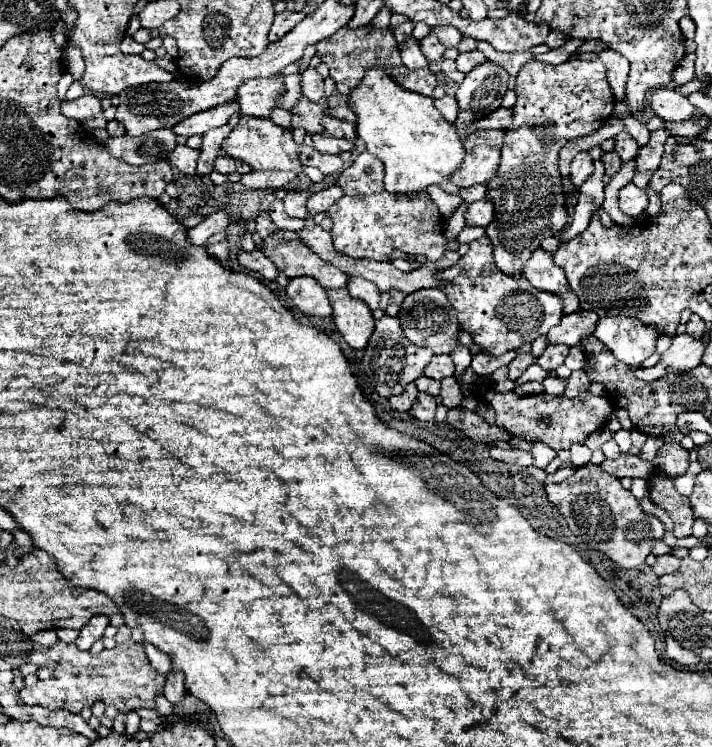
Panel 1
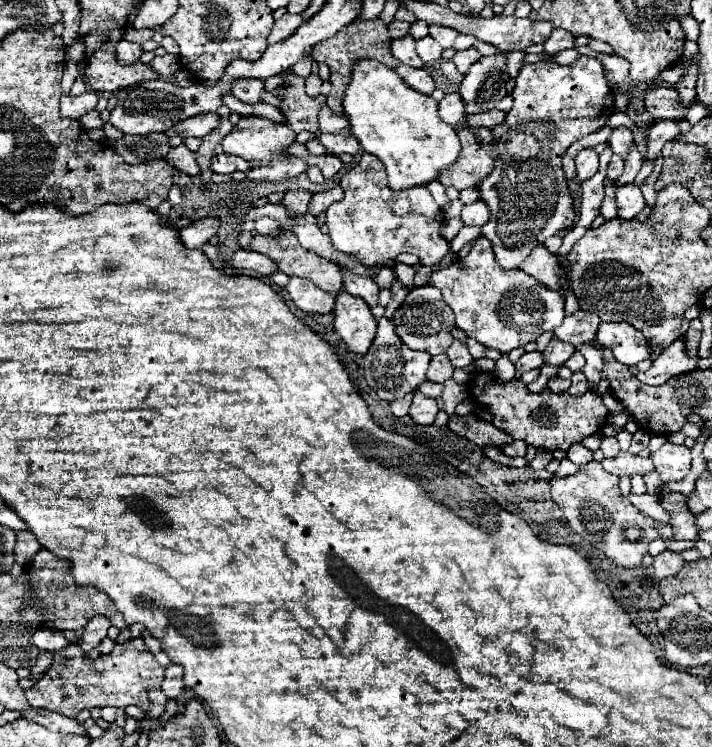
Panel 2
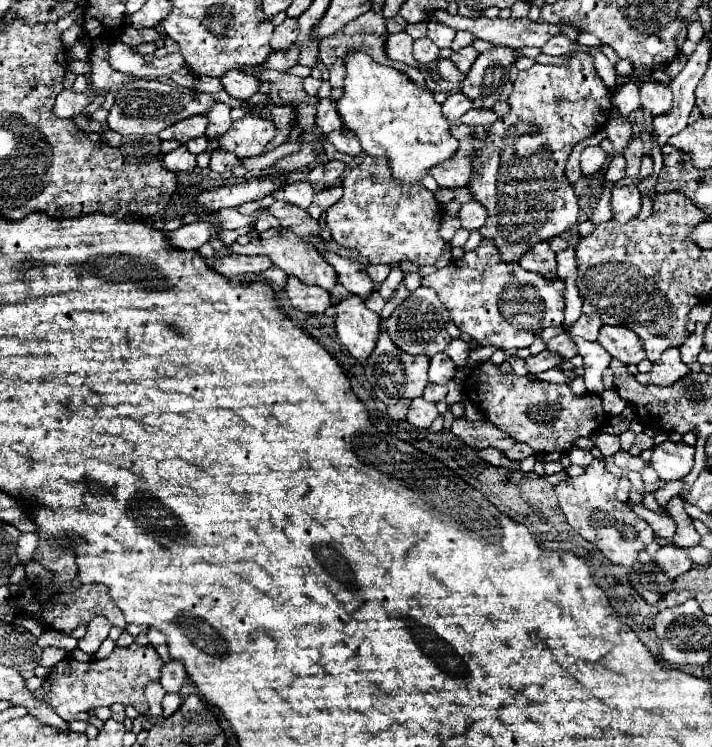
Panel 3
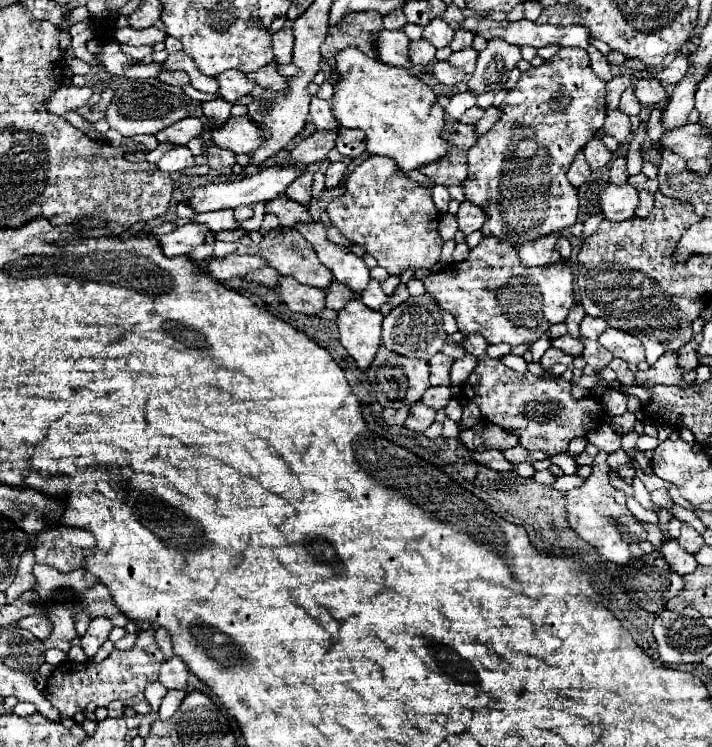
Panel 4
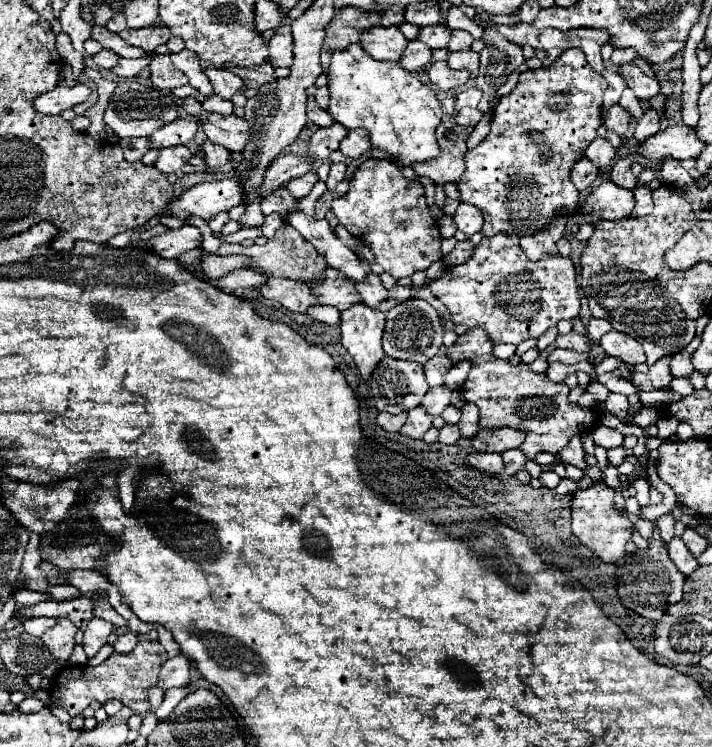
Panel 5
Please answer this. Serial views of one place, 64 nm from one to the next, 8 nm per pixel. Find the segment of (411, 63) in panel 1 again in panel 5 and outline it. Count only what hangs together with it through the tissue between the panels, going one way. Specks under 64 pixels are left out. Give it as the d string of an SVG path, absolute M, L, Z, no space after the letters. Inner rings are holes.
M376 26L376 28L360 34L360 42L362 42L362 48L372 58L400 64L400 58L402 58L404 46L408 44L408 38L396 26L392 26L392 28Z

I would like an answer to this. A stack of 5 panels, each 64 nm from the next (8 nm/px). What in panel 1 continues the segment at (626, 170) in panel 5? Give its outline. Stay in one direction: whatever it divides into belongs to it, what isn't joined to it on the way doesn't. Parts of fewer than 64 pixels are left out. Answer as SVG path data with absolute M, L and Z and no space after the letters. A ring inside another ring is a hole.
M614 150L612 152L602 152L602 162L604 162L604 168L606 168L608 176L612 176L620 170L620 158Z

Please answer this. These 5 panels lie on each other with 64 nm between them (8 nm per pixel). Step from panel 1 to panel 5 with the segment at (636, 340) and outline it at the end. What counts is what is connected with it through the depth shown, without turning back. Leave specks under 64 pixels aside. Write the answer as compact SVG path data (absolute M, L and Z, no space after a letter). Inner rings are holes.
M610 330L608 334L604 334L604 336L600 338L600 344L602 344L602 348L606 350L608 356L614 356L614 358L626 362L626 364L646 362L642 344L636 342L636 340L634 340L632 336L628 336L628 334Z

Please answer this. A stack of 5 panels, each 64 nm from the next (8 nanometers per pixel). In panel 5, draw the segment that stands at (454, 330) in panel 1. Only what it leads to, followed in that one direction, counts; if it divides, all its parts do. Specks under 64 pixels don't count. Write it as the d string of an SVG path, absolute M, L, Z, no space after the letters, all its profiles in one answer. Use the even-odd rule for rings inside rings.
M410 298L410 300L394 306L386 314L386 328L384 328L382 344L384 344L386 356L390 356L390 358L412 360L412 362L424 364L424 362L428 362L428 358L432 358L442 348L442 336L444 336L444 328L440 324L438 312L426 300Z

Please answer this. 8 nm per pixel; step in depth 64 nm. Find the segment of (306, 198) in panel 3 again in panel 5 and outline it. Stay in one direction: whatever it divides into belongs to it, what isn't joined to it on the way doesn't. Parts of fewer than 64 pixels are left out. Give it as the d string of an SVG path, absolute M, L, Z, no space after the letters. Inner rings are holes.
M310 172L310 174L306 174L306 176L300 176L300 178L290 180L290 182L288 182L288 190L290 190L290 194L292 194L296 200L300 200L300 198L304 198L304 196L310 194L310 190L312 190L312 186L314 186L316 180L318 180L318 176L316 176L314 172Z

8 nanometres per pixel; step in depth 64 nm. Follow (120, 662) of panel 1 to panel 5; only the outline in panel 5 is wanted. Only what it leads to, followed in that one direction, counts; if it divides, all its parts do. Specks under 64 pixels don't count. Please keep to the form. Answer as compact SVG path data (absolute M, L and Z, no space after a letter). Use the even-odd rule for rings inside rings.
M150 630L146 634L138 634L138 644L132 652L128 652L128 654L112 652L112 656L106 662L102 662L100 666L88 666L88 664L64 666L52 680L48 694L50 694L52 704L58 708L64 708L70 716L82 714L82 710L88 708L92 702L106 704L112 698L116 698L124 706L132 708L134 714L146 714L150 710L146 690L158 682L158 672L166 658L168 658L166 650L158 642L158 632Z

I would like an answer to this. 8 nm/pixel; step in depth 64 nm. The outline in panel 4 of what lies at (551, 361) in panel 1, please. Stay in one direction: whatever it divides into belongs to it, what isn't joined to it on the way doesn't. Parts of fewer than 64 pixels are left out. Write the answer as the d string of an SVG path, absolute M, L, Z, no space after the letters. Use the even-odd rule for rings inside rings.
M564 334L564 336L552 340L552 348L558 348L558 350L562 350L564 354L570 354L570 356L580 356L580 352L582 352L582 342L580 342L578 338L572 338L570 334Z

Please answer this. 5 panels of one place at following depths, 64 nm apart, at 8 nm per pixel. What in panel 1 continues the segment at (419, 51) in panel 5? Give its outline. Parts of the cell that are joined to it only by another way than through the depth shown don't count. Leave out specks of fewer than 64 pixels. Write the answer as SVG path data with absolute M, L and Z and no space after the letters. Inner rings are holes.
M428 34L424 40L420 40L420 48L424 52L424 56L430 60L430 62L436 62L436 60L442 60L444 56L444 50L446 46L436 38L436 34Z

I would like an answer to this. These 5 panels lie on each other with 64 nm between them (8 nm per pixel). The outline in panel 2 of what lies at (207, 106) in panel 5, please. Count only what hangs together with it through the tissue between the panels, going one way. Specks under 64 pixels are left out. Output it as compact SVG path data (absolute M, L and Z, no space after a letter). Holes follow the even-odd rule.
M220 106L220 108L216 110L216 114L222 118L222 124L220 124L216 130L212 130L210 134L206 134L206 136L202 138L202 146L200 146L200 150L196 152L196 154L198 154L198 166L200 166L202 170L208 170L208 168L210 168L210 160L216 156L218 144L220 144L222 138L224 138L226 134L230 134L230 130L232 130L232 124L230 124L230 120L228 120L228 116L230 116L228 106Z

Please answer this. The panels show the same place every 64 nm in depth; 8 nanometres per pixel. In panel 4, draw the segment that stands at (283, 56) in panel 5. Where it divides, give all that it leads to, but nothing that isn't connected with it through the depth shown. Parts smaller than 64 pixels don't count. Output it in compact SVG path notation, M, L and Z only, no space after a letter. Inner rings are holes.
M292 20L284 24L278 32L272 34L272 48L274 48L274 60L280 64L288 64L292 60L292 46L294 46L294 34L292 34Z

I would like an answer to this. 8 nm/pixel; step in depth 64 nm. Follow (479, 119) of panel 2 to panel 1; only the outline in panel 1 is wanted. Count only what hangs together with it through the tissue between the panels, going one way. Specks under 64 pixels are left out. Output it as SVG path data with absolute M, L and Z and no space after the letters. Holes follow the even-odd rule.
M498 108L492 114L488 114L486 118L482 118L476 126L478 128L508 128L512 124L512 110L510 108Z

